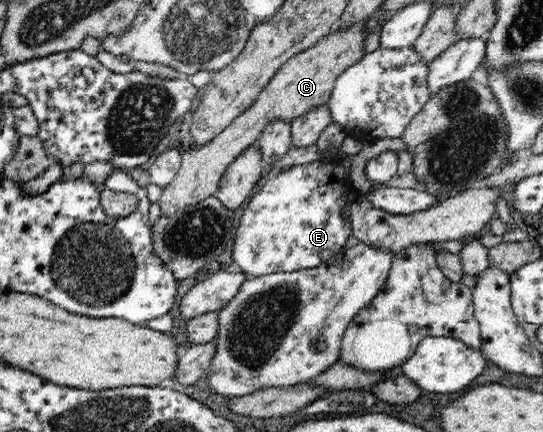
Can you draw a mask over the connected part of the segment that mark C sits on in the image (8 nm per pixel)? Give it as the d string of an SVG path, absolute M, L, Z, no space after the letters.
M359 22L350 28L330 32L313 47L291 56L277 70L271 81L259 91L255 101L239 113L226 129L206 145L182 154L181 167L175 179L163 189L160 199L162 213L171 215L181 208L199 204L207 197L214 196L229 165L247 149L257 145L259 135L271 122L283 121L291 124L297 117L303 117L303 114L325 106L337 78L351 65L363 59L364 47L365 32L363 22Z

